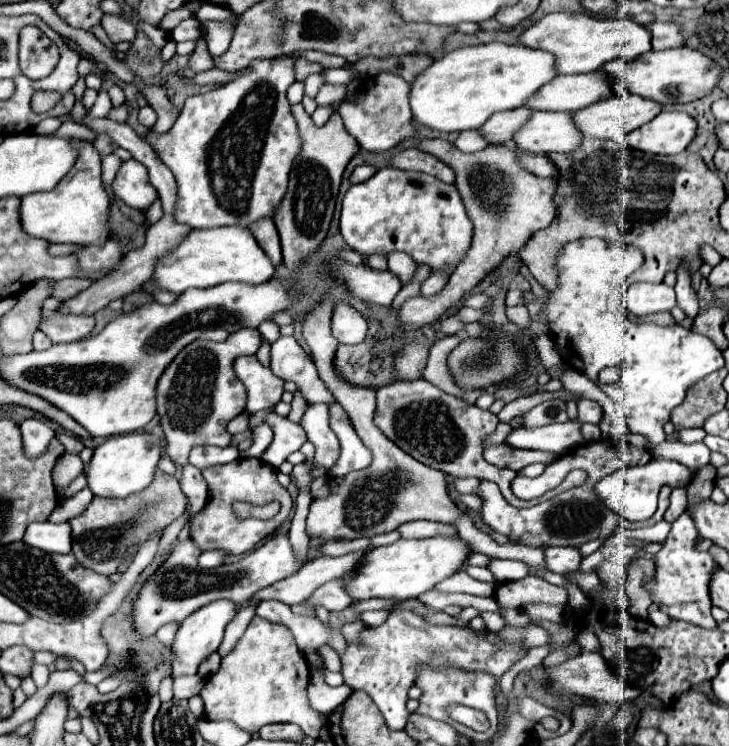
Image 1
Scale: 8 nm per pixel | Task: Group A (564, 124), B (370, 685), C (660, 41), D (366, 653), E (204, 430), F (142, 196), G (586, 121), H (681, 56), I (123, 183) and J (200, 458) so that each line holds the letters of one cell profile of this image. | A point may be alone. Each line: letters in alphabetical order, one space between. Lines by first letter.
A
B D
C
E
F I
G
H
J

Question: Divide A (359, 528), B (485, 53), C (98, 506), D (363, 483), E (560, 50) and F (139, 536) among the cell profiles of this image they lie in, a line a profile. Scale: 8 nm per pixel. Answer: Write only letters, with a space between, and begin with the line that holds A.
A D
B
C F
E

